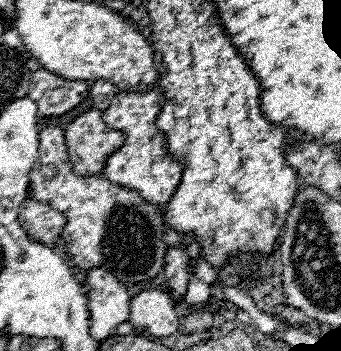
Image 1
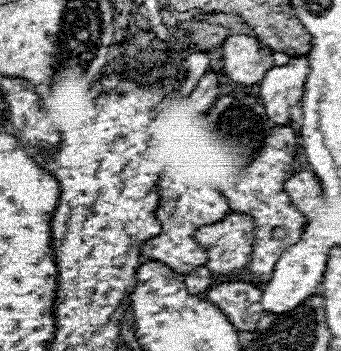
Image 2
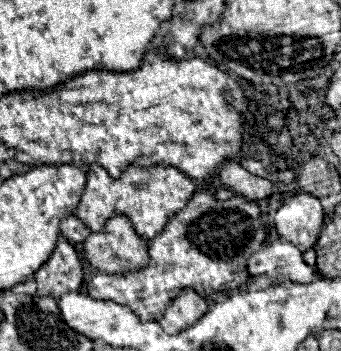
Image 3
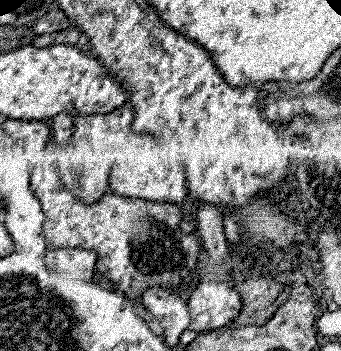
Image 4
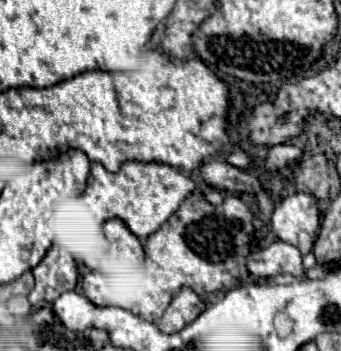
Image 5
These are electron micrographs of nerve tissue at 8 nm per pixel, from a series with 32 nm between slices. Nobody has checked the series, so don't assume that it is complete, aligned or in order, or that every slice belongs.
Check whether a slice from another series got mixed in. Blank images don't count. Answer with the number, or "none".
none

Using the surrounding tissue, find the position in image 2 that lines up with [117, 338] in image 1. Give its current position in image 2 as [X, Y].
[290, 53]

